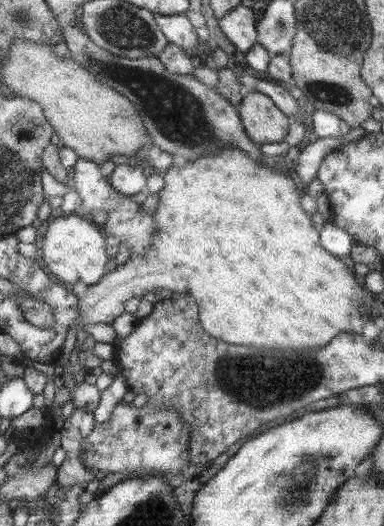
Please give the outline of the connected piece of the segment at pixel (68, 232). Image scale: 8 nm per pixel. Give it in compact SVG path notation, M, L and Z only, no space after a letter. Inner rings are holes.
M75 214L60 216L47 223L45 234L42 238L40 248L40 260L59 280L69 284L95 284L99 278L103 277L103 270L107 264L105 256L105 242L101 232L83 220L83 216Z

